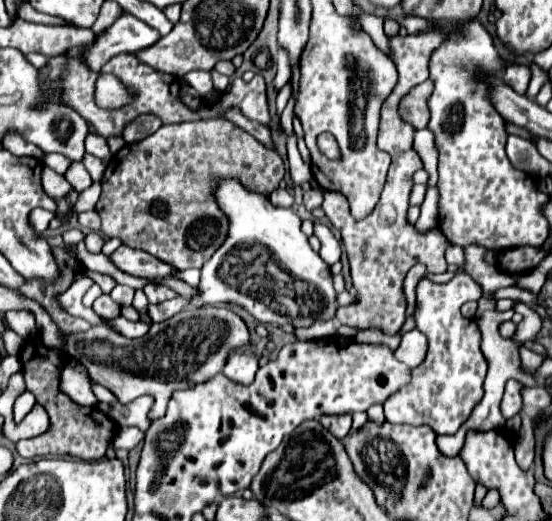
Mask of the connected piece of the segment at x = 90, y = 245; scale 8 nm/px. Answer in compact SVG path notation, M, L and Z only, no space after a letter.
M89 232L89 234L85 236L85 246L87 246L89 252L101 252L103 244L105 244L105 240L103 240L103 236L99 236L97 232Z

